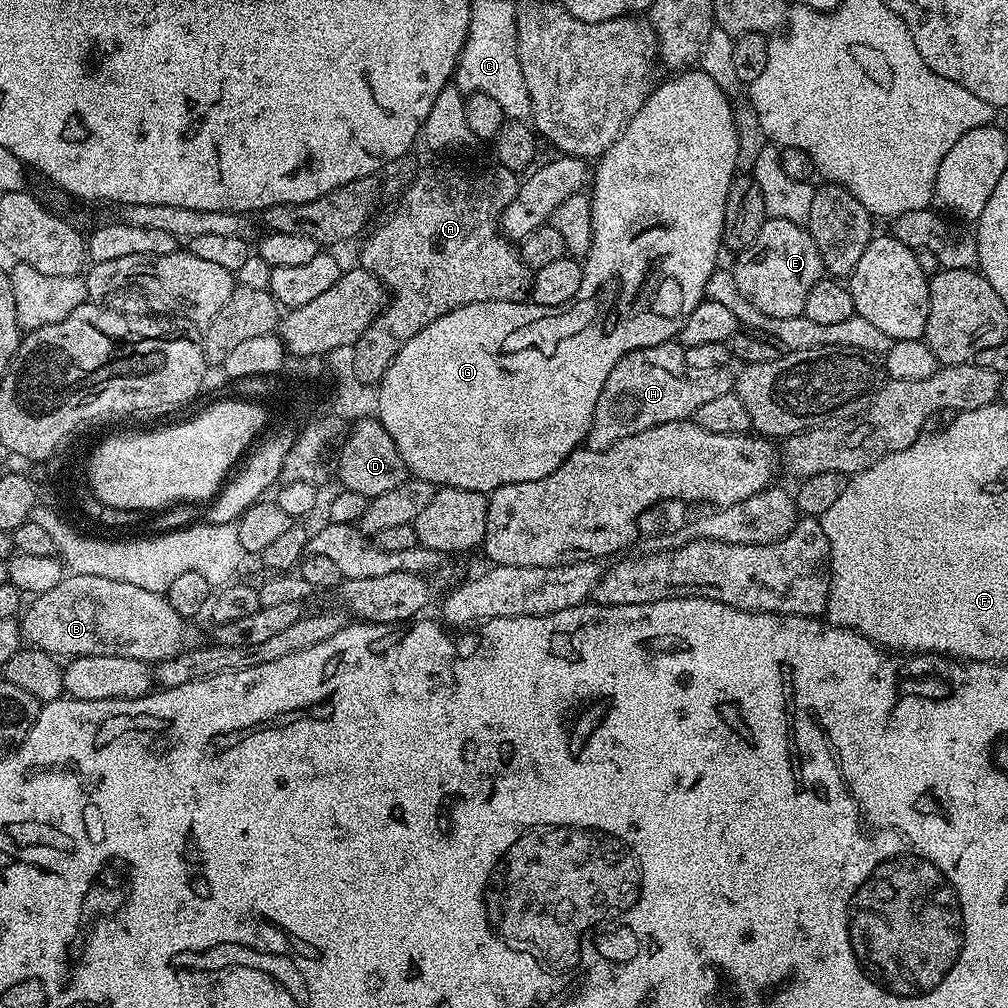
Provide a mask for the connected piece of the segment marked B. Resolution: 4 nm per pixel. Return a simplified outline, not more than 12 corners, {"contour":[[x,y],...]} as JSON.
{"contour":[[68,574],[22,612],[57,658],[198,644],[167,595]]}

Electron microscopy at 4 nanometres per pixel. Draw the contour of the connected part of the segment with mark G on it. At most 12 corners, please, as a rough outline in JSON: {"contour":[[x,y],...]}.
{"contour":[[659,83],[595,161],[569,304],[418,330],[376,416],[491,494],[587,441],[722,253],[723,86]]}

